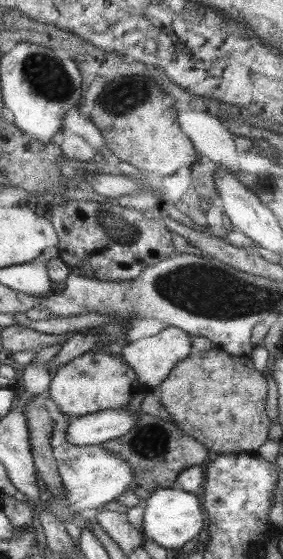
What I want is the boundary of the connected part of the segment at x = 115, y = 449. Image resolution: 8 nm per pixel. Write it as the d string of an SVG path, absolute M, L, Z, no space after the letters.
M136 397L126 406L128 411L136 413L138 417L136 424L123 437L118 436L118 438L109 440L103 443L102 447L128 461L128 466L132 467L135 476L128 489L135 491L140 502L145 502L158 488L175 488L179 475L190 467L202 466L202 462L208 458L209 450L206 450L206 447L195 437L186 435L176 428L172 422L143 412L139 405L140 399Z

